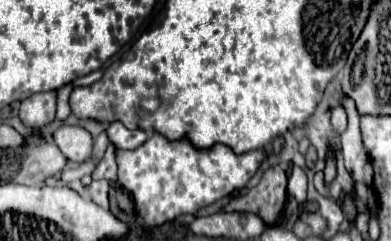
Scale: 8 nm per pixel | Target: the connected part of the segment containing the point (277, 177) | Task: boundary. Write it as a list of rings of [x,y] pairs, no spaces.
[[[280,166],[268,168],[260,184],[244,198],[244,212],[254,212],[266,224],[276,224],[282,216],[282,202],[286,202],[286,180]]]

